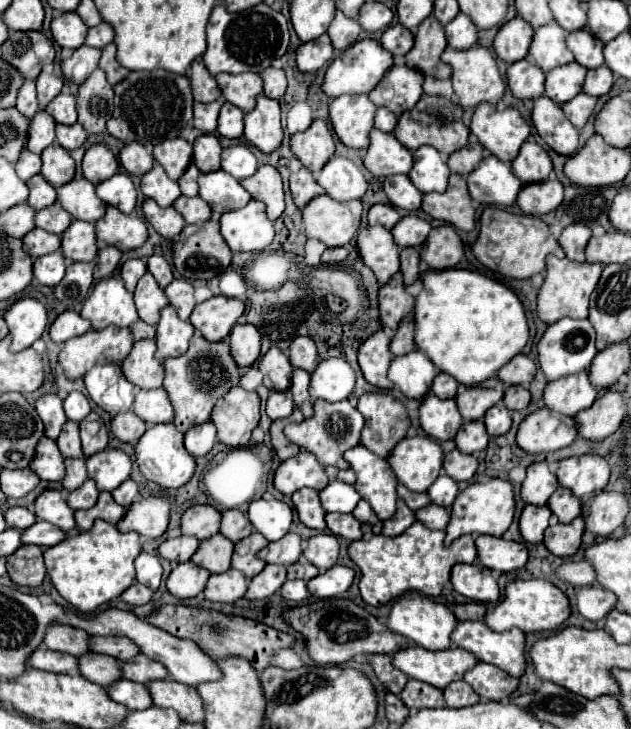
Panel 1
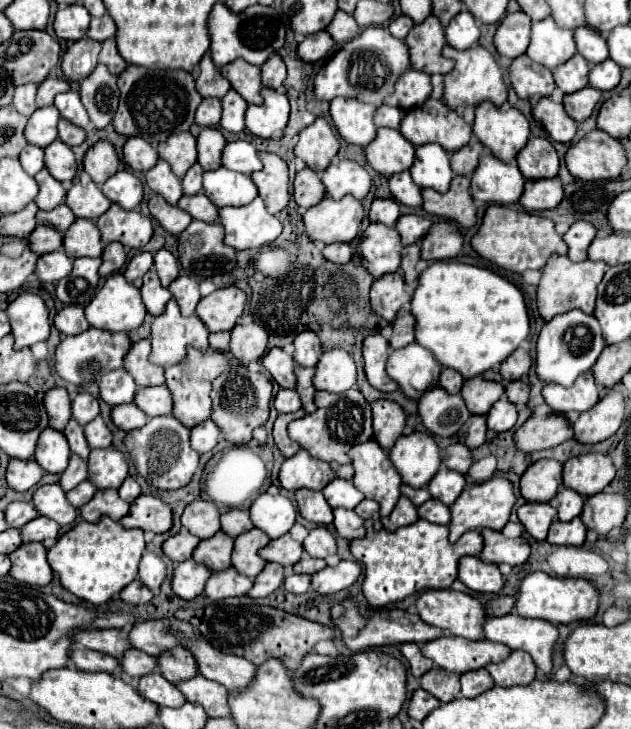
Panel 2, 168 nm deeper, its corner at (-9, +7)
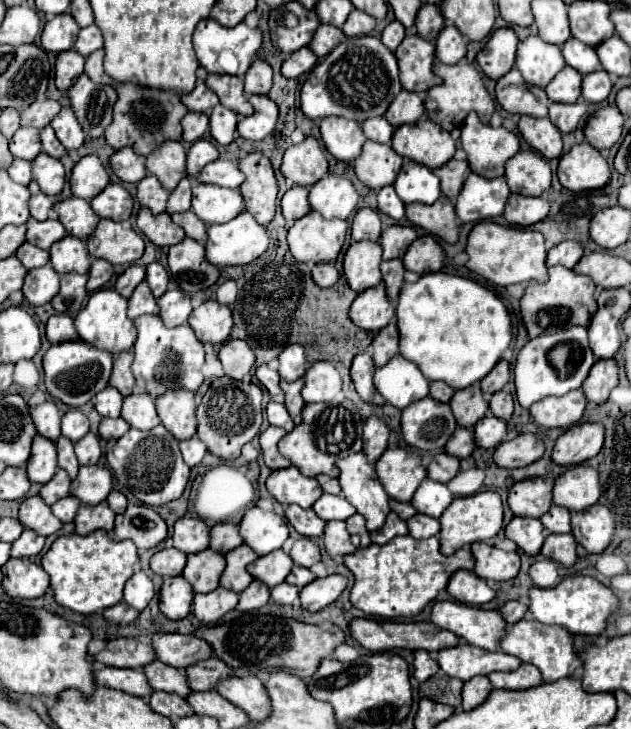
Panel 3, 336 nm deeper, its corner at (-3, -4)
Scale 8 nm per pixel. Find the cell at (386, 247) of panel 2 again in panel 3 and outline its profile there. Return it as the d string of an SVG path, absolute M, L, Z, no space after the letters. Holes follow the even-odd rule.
M358 241L348 247L342 261L342 273L346 283L356 293L362 293L366 287L374 287L382 281L380 273L382 249L378 243Z

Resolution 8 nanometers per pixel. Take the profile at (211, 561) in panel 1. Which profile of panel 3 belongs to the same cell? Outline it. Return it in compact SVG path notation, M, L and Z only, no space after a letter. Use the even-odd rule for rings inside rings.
M204 549L202 553L188 555L182 577L192 585L196 593L210 593L218 587L224 563L224 555L218 555L212 549Z

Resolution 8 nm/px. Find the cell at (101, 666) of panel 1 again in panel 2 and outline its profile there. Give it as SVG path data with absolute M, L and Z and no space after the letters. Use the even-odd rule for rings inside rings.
M130 648L120 658L120 670L130 678L140 678L156 670L156 656L148 656L146 652Z

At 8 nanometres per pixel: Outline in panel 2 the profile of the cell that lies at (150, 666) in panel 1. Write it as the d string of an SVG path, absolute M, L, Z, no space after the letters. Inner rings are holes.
M180 646L170 648L158 656L158 672L172 684L196 676L196 662L192 654Z

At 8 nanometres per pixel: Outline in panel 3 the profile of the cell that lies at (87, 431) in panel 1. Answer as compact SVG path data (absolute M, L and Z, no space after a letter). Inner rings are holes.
M88 433L80 441L76 441L74 449L76 449L76 457L78 457L80 465L96 465L100 455L102 455L98 437L92 435L92 433Z

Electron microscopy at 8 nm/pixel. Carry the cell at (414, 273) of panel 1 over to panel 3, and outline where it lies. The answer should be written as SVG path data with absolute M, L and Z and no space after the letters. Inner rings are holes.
M390 259L390 261L382 261L380 265L382 271L382 281L386 285L386 293L390 303L398 303L398 291L404 283L404 265L400 259Z

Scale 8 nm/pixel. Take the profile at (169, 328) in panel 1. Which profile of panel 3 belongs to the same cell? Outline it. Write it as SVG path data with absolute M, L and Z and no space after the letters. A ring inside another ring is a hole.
M142 315L134 319L136 327L136 343L134 343L134 363L132 373L136 379L136 387L146 391L152 397L166 393L168 389L182 387L186 391L196 393L204 383L202 365L204 365L204 345L196 339L190 325L166 327L158 315Z

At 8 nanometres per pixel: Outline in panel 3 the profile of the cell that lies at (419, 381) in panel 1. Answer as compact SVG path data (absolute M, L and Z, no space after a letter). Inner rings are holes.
M396 355L390 359L390 363L374 371L374 385L378 387L378 393L398 409L428 397L430 387L418 365L404 359L402 355Z

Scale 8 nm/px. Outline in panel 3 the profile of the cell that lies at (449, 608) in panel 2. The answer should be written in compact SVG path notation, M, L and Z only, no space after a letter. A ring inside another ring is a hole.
M456 601L436 603L432 609L432 623L464 637L470 645L486 651L496 651L502 635L506 635L506 621L500 611L486 611L480 607L460 605Z

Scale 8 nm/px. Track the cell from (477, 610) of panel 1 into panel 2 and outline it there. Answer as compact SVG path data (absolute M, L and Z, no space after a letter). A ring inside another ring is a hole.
M498 596L484 604L484 610L488 616L504 616L504 614L510 614L512 608L514 608L514 598L510 596Z

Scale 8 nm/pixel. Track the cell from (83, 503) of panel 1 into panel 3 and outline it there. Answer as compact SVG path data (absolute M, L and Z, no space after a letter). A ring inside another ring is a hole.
M68 495L68 497L60 499L58 503L54 503L50 509L52 509L52 513L54 513L62 523L66 523L66 521L74 521L78 507L80 507L80 501L78 501L76 497Z

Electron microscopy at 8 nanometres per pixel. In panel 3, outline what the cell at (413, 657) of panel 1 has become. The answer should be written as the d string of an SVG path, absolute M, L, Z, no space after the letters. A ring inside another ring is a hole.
M468 643L438 651L436 661L448 677L456 677L460 681L468 681L476 675L490 675L494 671L514 671L522 663L514 655L502 651L482 651L480 647L470 647Z

